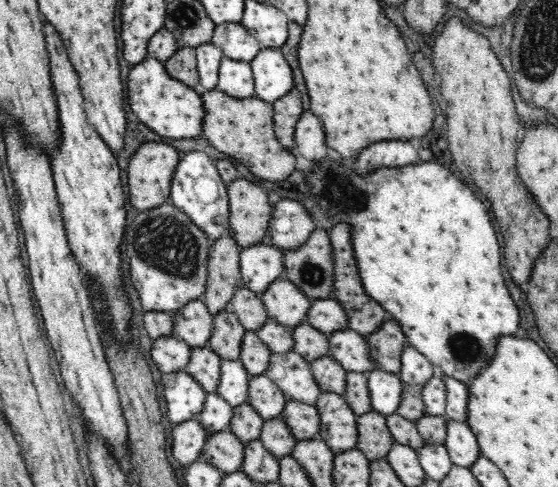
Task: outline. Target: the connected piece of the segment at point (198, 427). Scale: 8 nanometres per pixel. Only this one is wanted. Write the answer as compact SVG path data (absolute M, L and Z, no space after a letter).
M184 420L173 425L172 454L183 466L202 460L202 448L210 434L198 420Z

